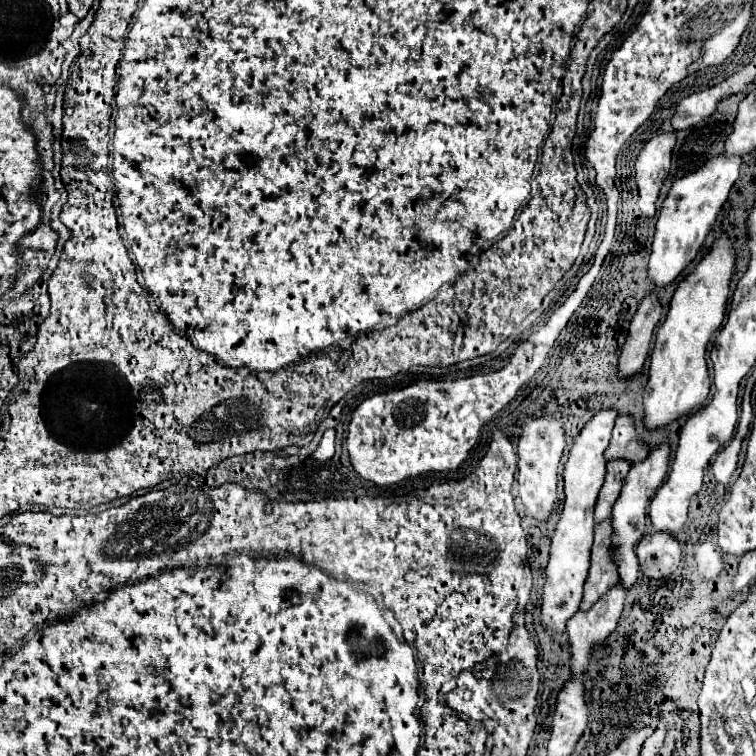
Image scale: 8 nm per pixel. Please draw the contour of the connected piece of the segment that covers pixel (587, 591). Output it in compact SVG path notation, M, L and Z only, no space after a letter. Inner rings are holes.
M610 519L600 523L594 533L594 545L592 545L592 561L590 561L590 575L584 585L584 597L580 603L580 611L592 609L594 601L598 601L602 595L606 595L616 583L618 573L610 559Z

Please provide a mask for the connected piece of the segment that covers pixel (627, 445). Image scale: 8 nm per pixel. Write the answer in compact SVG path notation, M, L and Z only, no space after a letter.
M618 417L614 431L612 431L612 441L604 453L606 461L618 461L624 459L630 465L644 461L648 455L648 447L640 441L636 441L636 431L634 431L634 421L630 417Z

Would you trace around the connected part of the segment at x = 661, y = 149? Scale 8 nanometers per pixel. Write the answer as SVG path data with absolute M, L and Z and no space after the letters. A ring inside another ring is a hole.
M674 133L656 135L644 145L636 159L636 183L640 191L638 207L644 217L654 217L656 213L656 199L670 171L674 145L676 145Z

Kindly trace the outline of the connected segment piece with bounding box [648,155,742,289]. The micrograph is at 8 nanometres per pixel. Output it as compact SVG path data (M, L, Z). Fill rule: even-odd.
M716 155L704 167L694 173L676 179L668 197L662 203L656 221L656 235L652 241L652 253L648 263L648 281L654 289L664 289L676 281L676 277L694 261L706 235L710 233L722 205L728 199L730 187L738 179L740 157Z

